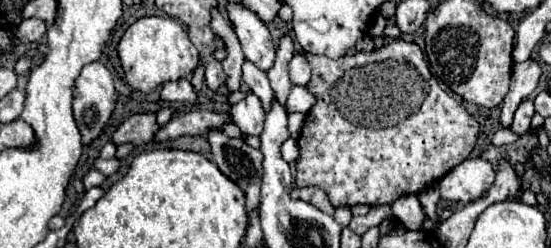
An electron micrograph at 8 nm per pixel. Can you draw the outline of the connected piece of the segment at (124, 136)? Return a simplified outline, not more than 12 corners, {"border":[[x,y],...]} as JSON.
{"border":[[155,113],[131,115],[111,141],[149,143],[159,123]]}

